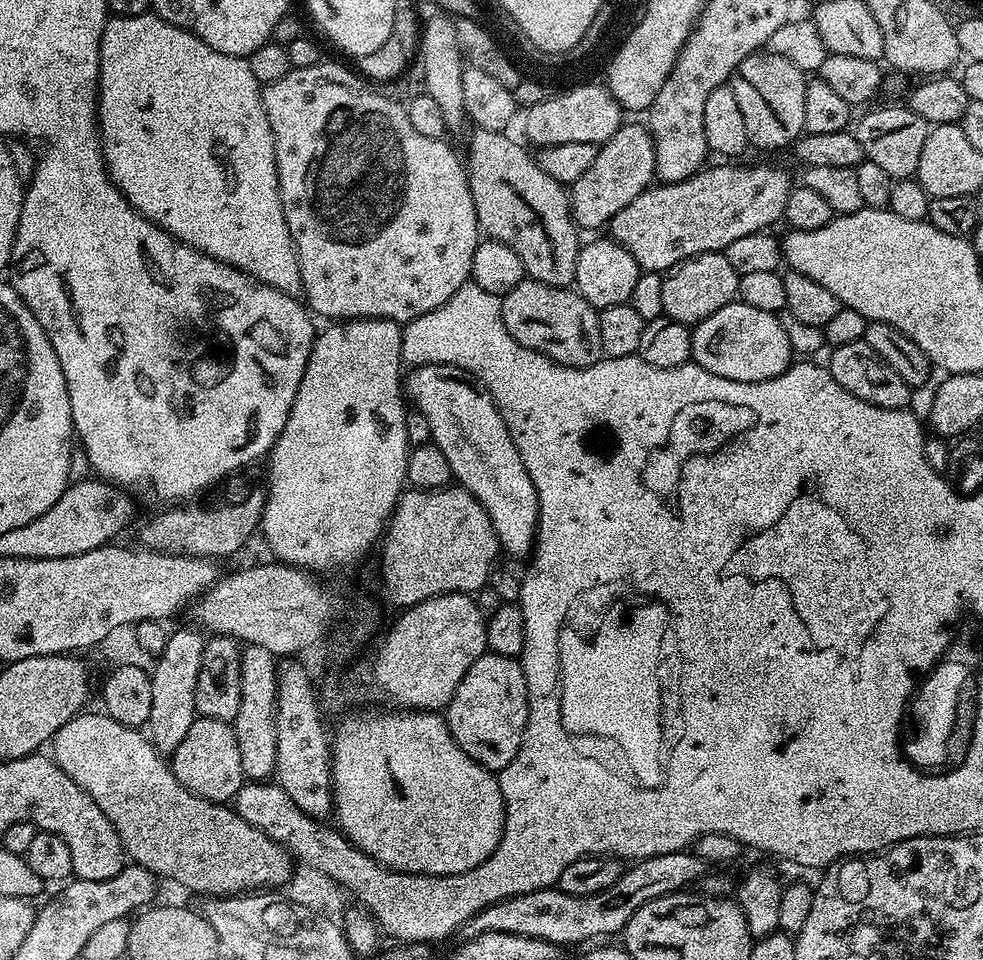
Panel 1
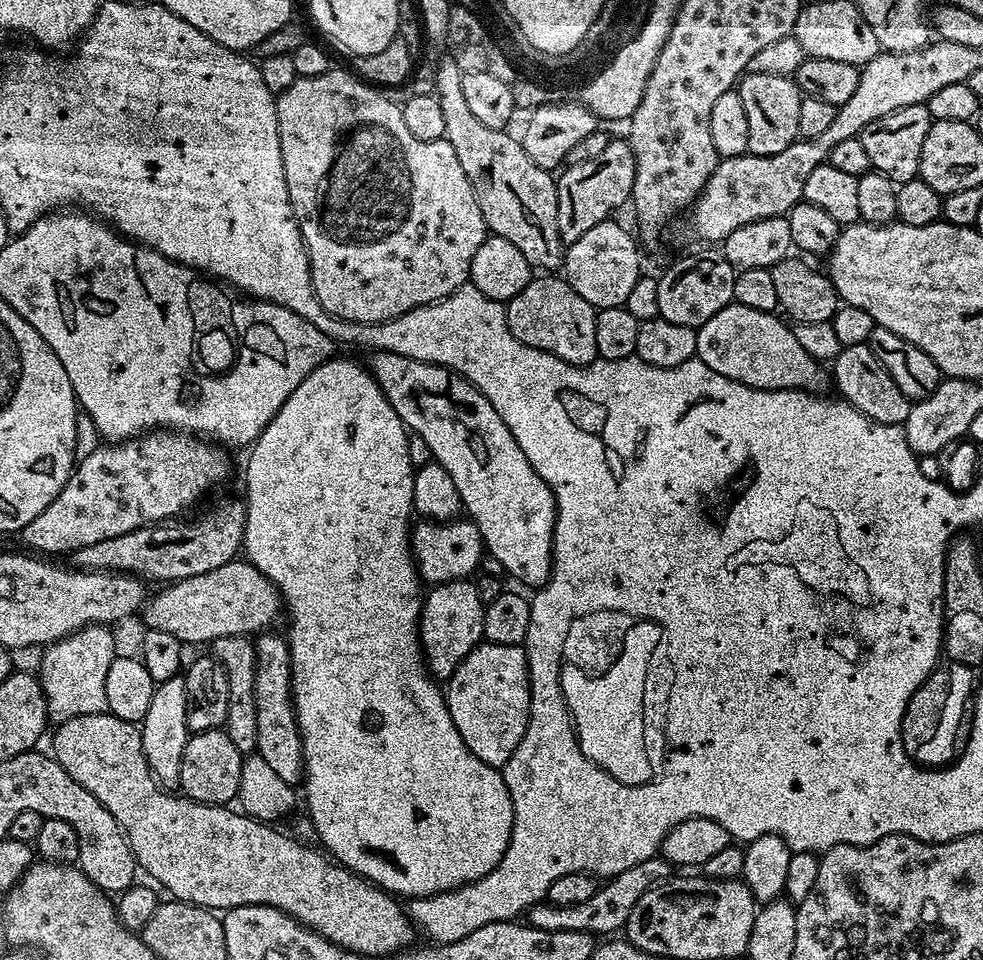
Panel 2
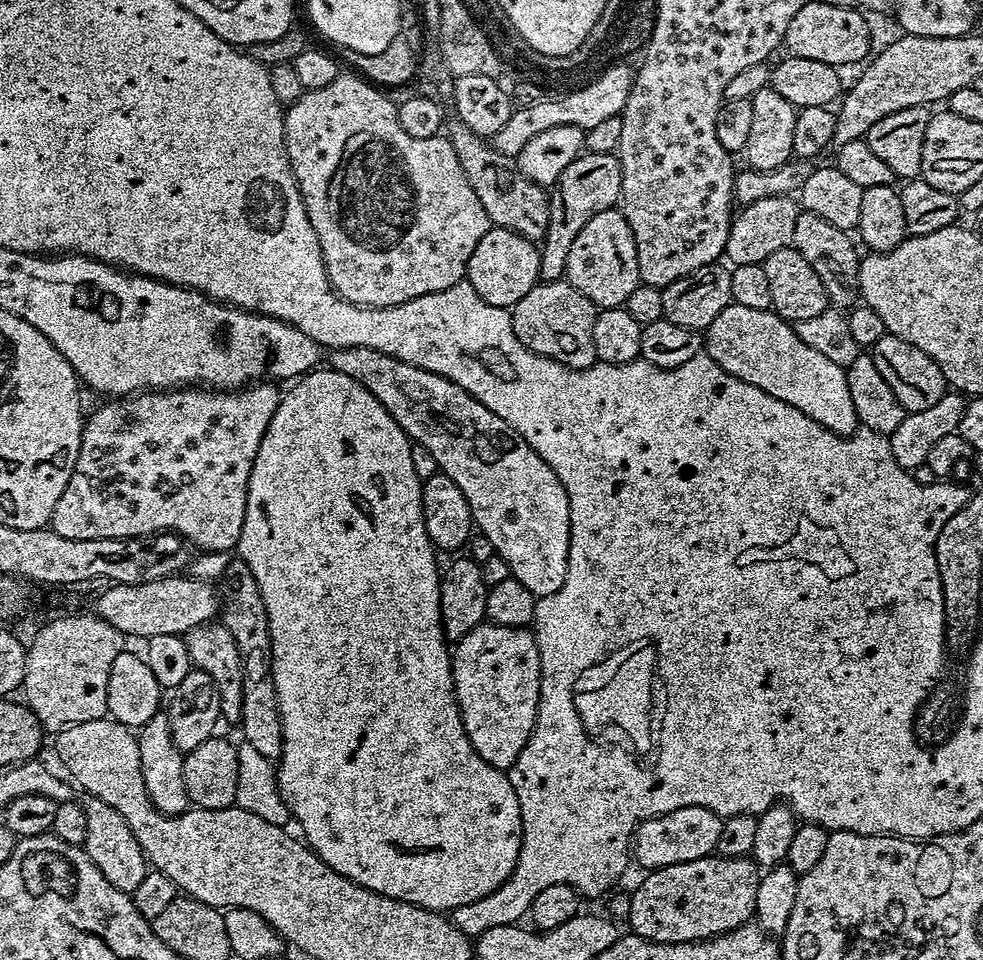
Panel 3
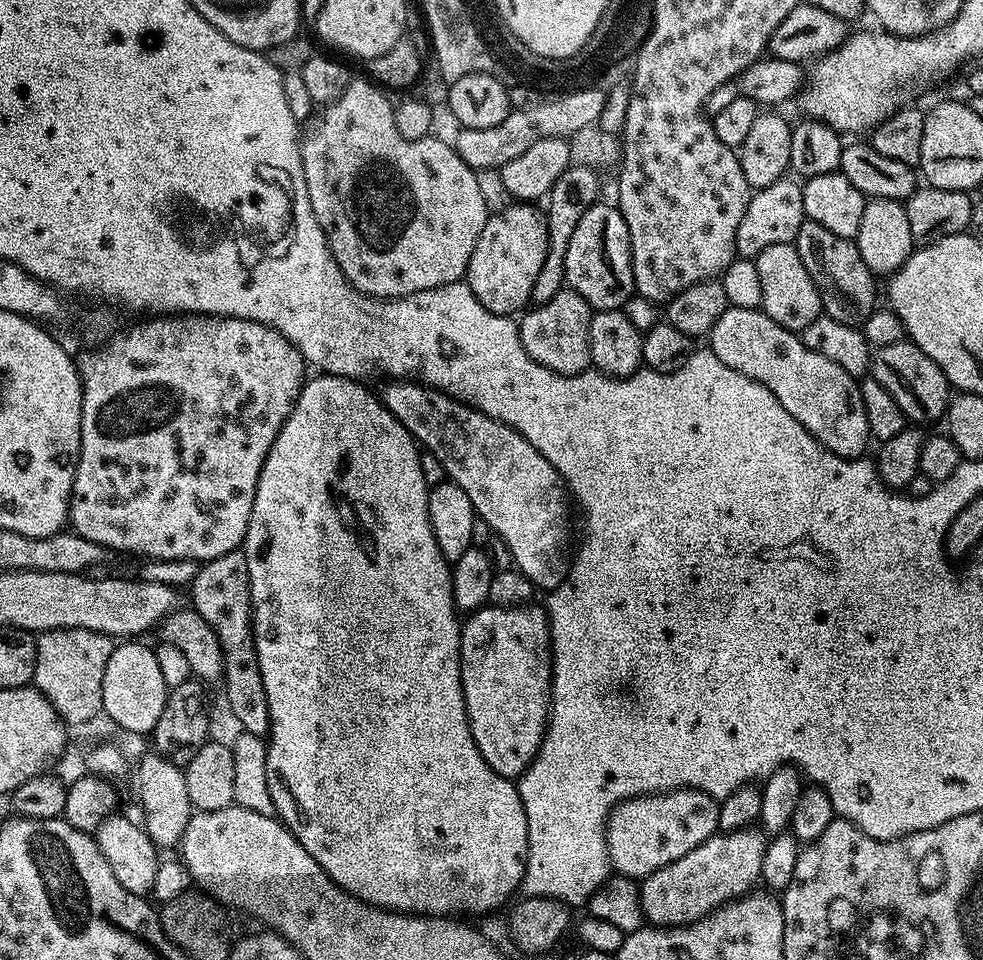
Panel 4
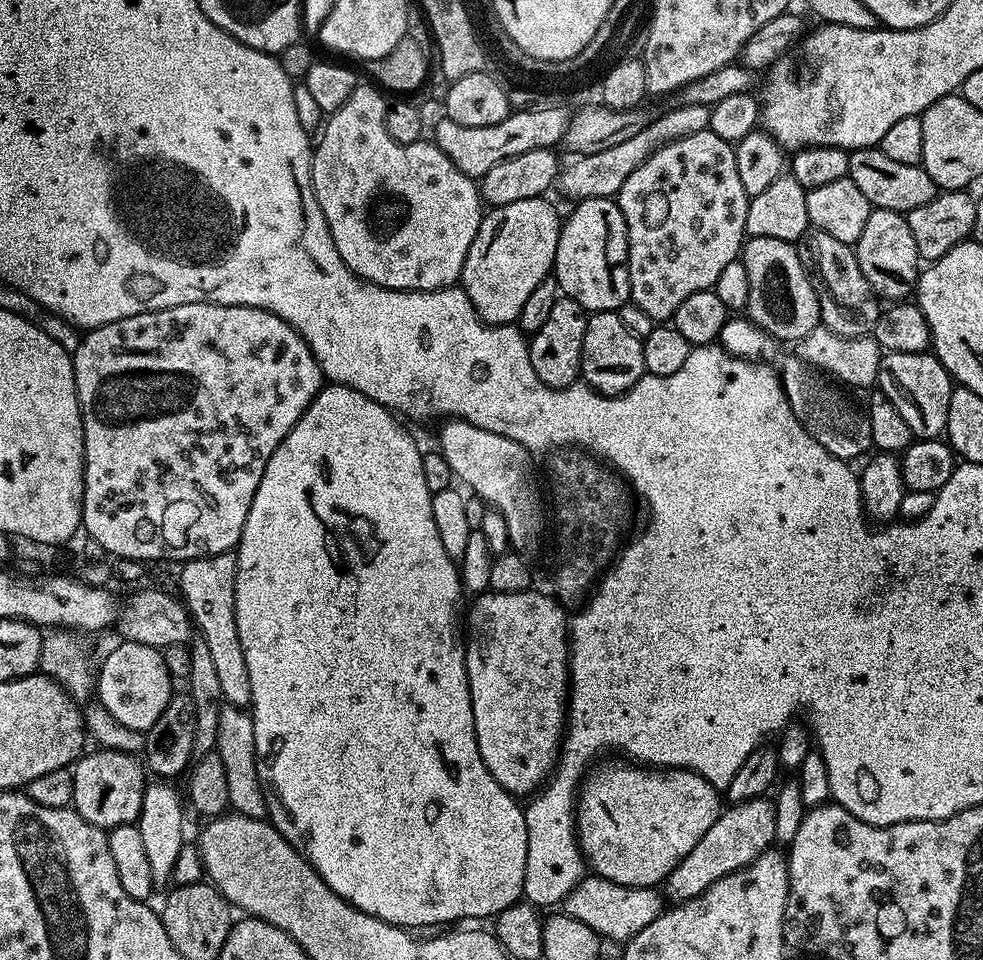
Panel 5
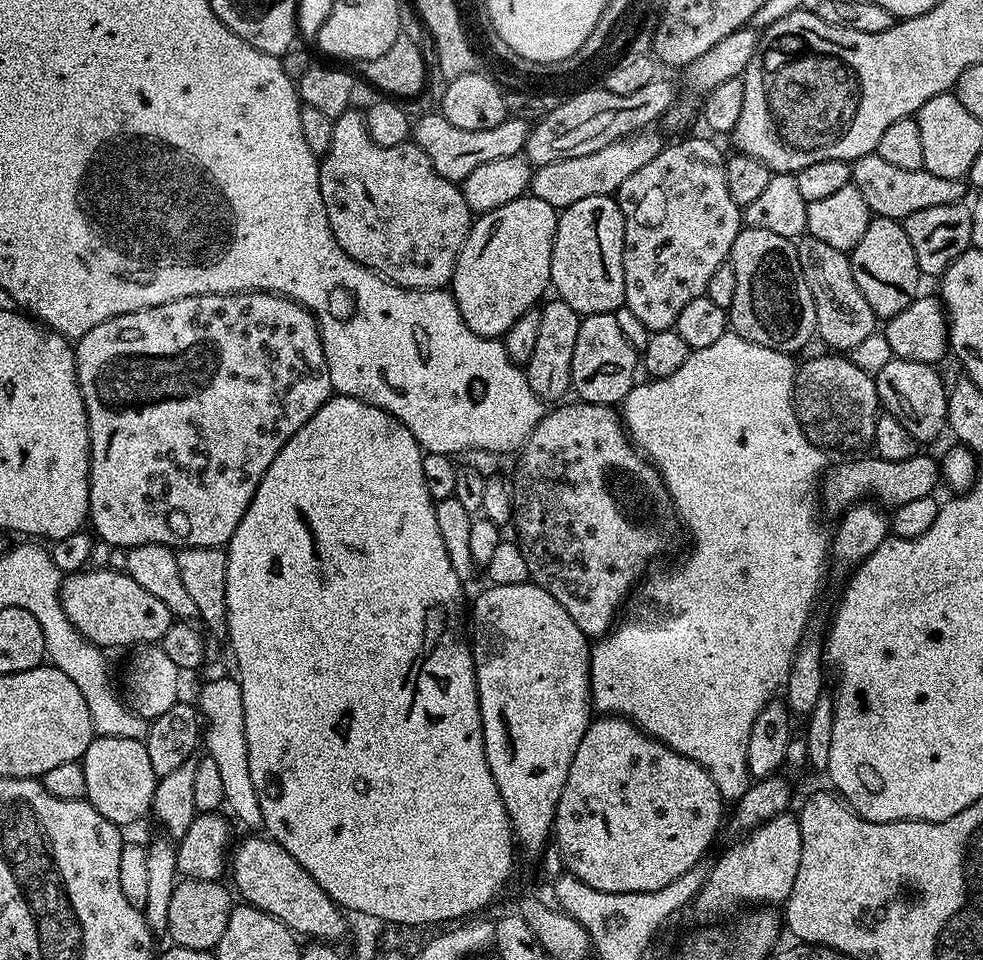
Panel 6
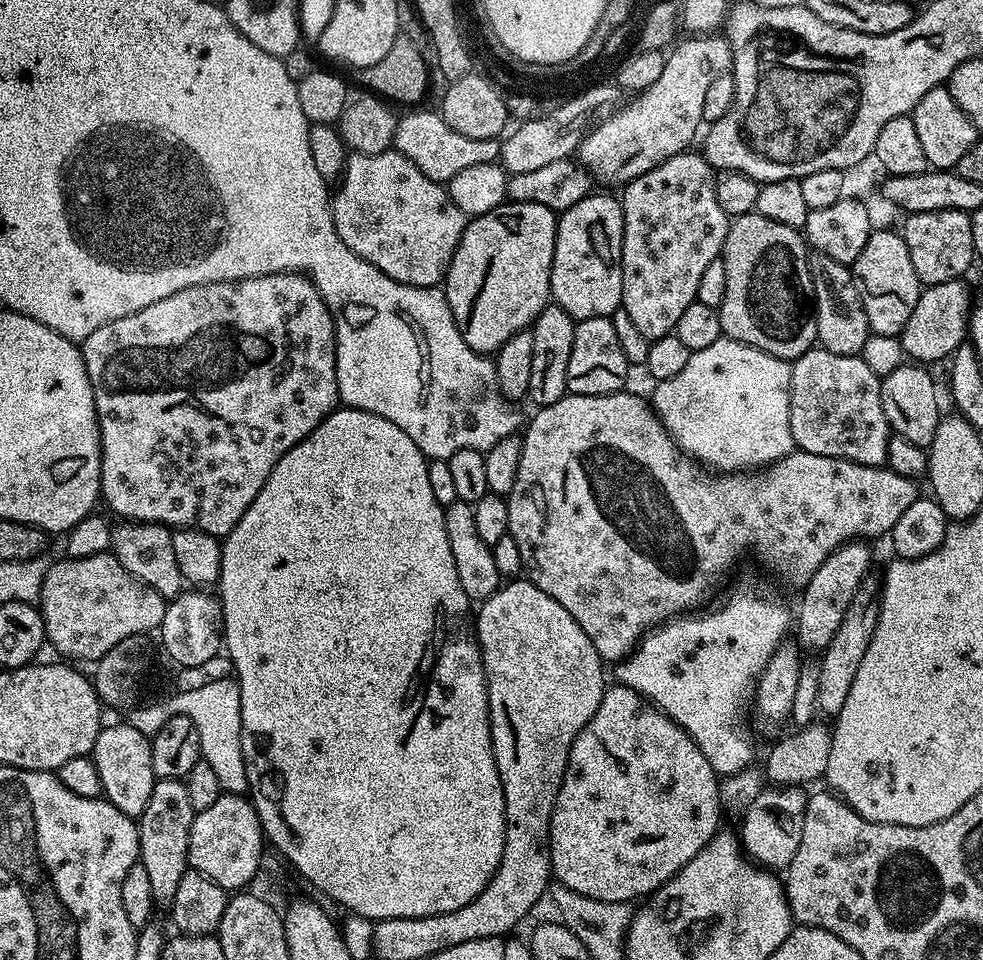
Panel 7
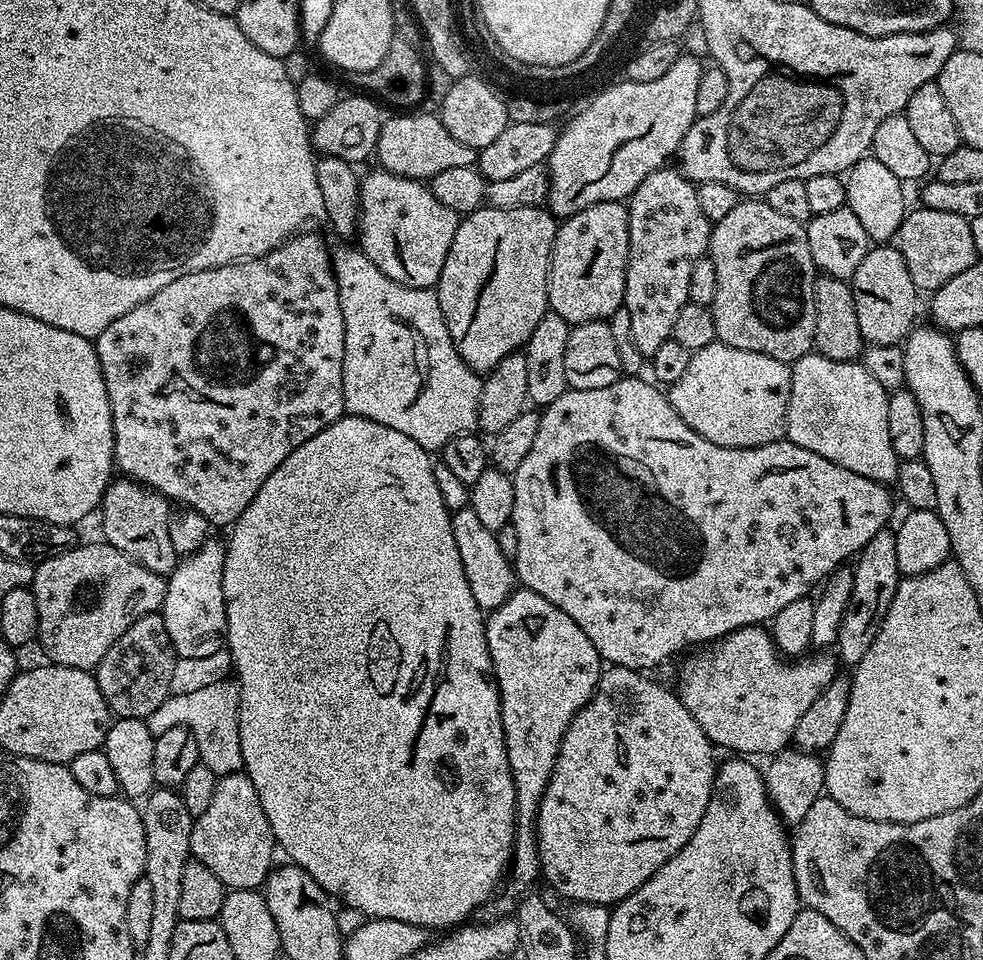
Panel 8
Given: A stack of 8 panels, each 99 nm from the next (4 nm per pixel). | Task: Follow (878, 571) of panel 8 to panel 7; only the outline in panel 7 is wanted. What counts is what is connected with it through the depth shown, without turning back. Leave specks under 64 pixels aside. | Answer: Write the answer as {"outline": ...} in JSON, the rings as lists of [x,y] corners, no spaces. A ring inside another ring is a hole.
{"outline":[[[868,574],[860,584],[860,589],[854,594],[846,614],[842,618],[842,626],[830,638],[830,642],[819,653],[820,669],[818,670],[818,698],[816,711],[821,717],[834,718],[842,710],[850,686],[854,686],[854,674],[858,674],[858,666],[862,666],[862,658],[866,654],[866,646],[876,629],[876,619],[880,613],[880,585],[874,575]]]}

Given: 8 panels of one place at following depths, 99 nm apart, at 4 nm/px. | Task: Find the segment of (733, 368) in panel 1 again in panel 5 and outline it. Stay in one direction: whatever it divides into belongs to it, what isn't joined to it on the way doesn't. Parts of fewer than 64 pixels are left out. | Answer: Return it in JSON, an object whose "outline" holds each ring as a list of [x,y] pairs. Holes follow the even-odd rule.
{"outline":[[[729,318],[722,326],[718,343],[730,355],[738,356],[742,360],[774,362],[780,385],[784,387],[784,397],[788,399],[794,414],[800,419],[800,425],[825,450],[834,454],[834,458],[856,462],[856,459],[859,461],[872,448],[867,411],[861,405],[859,408],[854,401],[848,400],[848,392],[839,383],[829,379],[824,372],[800,360],[795,354],[780,356],[781,345],[769,332],[762,330],[747,318]]]}

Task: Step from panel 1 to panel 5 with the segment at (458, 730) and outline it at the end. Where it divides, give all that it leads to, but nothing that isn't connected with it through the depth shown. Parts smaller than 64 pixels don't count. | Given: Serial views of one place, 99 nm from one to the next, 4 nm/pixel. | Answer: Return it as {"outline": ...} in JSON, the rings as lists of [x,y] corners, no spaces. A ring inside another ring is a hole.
{"outline":[[[527,590],[516,593],[500,593],[487,591],[477,595],[472,604],[472,613],[466,616],[466,674],[470,686],[470,698],[474,710],[474,730],[478,738],[478,750],[482,754],[482,762],[490,770],[493,778],[503,786],[506,791],[517,798],[528,798],[533,795],[552,775],[552,769],[556,767],[556,757],[560,755],[560,741],[564,738],[566,727],[566,701],[568,698],[568,642],[570,639],[570,620],[564,612],[548,596],[543,596],[535,590]]]}

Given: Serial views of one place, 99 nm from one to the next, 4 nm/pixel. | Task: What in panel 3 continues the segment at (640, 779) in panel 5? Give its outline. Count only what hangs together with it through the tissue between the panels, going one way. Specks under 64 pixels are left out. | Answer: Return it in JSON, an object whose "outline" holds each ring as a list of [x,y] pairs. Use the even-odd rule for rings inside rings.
{"outline":[[[686,806],[664,816],[644,820],[636,827],[636,835],[630,845],[631,855],[644,870],[665,868],[678,862],[690,862],[703,856],[713,855],[718,846],[718,834],[722,834],[724,820],[709,808]]]}

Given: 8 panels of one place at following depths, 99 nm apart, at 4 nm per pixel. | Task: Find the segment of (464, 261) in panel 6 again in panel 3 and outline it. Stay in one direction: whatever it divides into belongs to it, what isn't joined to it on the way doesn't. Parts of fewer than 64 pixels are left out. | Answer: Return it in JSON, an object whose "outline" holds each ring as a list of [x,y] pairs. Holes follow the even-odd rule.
{"outline":[[[495,226],[489,227],[486,238],[474,246],[474,254],[470,254],[466,278],[474,290],[478,290],[478,298],[490,306],[498,306],[511,310],[540,280],[540,248],[522,234],[514,234],[514,230],[506,230]]]}

